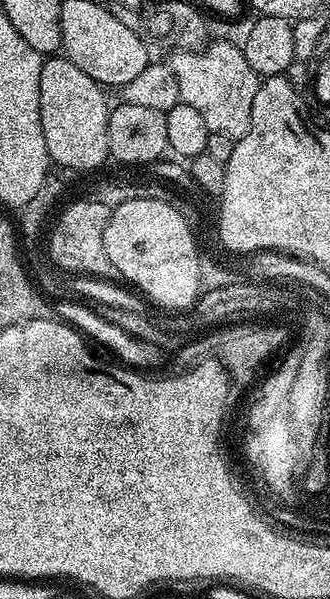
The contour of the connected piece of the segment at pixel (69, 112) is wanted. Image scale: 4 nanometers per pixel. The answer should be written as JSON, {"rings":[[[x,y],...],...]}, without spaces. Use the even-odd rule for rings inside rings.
{"rings":[[[62,54],[44,59],[41,66],[41,86],[39,87],[39,109],[41,110],[41,134],[45,134],[47,153],[51,155],[51,164],[60,164],[63,168],[72,168],[75,172],[91,172],[103,163],[108,163],[107,117],[109,103],[103,97],[104,89],[85,70],[77,70],[73,62]]]}

